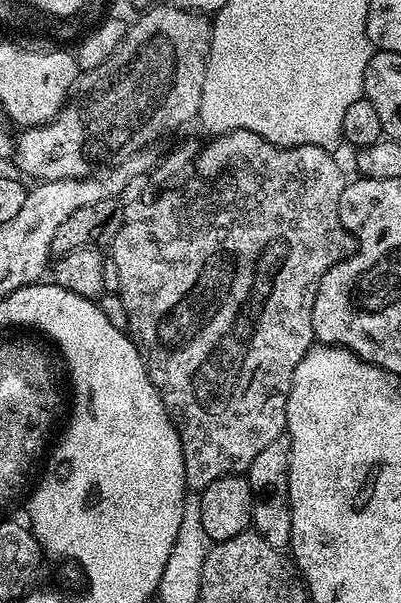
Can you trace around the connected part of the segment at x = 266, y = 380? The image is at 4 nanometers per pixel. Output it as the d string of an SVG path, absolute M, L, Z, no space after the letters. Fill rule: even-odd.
M229 130L227 134L215 134L209 141L210 143L203 150L201 147L197 151L192 163L194 175L179 190L170 190L167 194L160 195L159 198L150 198L147 202L134 202L131 206L127 205L125 207L120 232L116 232L116 236L108 246L108 249L110 249L108 250L108 257L116 262L117 275L120 276L118 294L124 304L124 308L128 312L128 324L130 325L128 333L134 339L134 345L137 346L138 351L142 354L142 362L146 365L146 375L150 377L152 384L158 390L160 400L164 404L168 416L173 420L176 432L180 436L184 468L186 469L186 484L194 492L200 492L204 488L208 488L208 484L212 484L212 480L220 480L229 474L245 475L249 471L252 460L256 460L256 455L267 444L272 444L272 440L276 440L279 436L286 433L286 405L288 404L294 373L300 364L300 360L304 360L304 356L316 342L314 329L312 328L312 308L316 304L316 292L320 288L320 280L324 276L324 272L328 272L328 268L332 268L336 263L349 258L356 249L354 237L348 233L340 220L340 196L344 196L344 188L348 178L347 175L342 175L342 170L338 167L338 162L333 158L333 153L330 150L325 150L319 146L273 146L271 142L265 142L263 138L247 130Z

